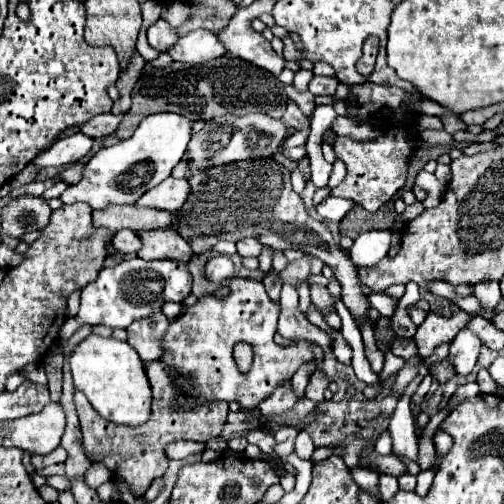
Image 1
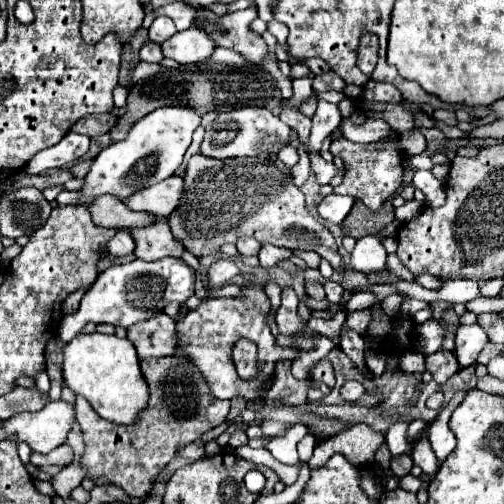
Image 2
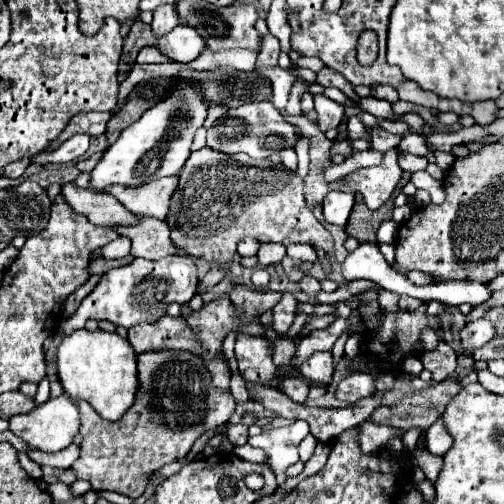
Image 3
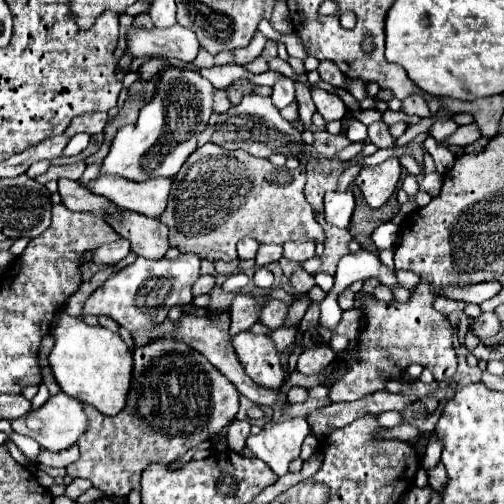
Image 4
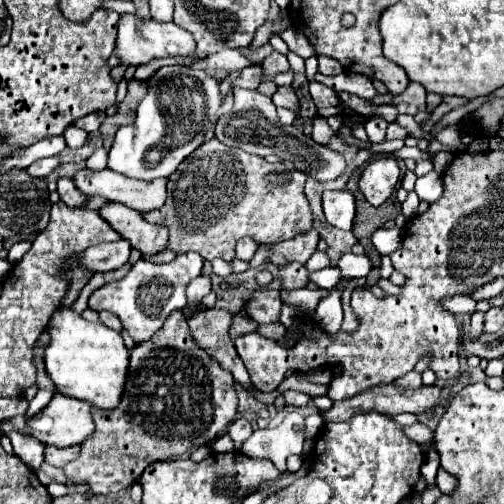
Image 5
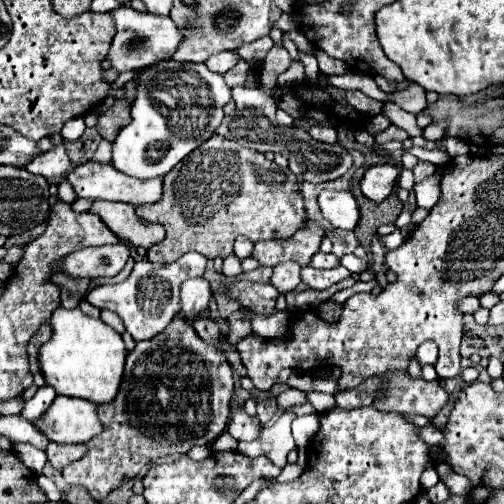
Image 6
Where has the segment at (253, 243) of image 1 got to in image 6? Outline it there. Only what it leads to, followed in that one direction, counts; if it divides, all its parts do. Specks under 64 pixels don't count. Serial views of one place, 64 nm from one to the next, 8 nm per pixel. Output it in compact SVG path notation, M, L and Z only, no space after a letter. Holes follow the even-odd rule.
M238 236L234 242L234 254L238 258L248 258L252 254L252 248L254 248L254 244L246 236Z

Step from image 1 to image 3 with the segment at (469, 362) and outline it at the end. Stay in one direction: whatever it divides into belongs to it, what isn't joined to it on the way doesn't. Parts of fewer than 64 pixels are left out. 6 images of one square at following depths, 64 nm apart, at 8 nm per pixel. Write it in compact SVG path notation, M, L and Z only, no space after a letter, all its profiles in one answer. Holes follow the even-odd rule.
M478 318L474 322L468 322L460 334L464 356L470 356L472 350L478 350L488 340L494 338L496 328L492 328L492 322L488 318Z

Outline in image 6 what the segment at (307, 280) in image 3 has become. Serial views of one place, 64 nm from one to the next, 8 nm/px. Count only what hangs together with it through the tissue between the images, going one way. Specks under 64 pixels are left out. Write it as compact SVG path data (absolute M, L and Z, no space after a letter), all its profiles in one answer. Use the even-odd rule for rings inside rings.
M282 262L274 266L270 284L282 294L292 292L300 284L300 266L296 262Z

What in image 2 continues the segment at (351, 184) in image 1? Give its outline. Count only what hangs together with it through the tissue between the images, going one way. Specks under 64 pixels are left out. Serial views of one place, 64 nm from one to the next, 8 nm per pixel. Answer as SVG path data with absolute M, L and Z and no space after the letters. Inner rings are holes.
M341 137L330 144L330 152L340 156L346 164L346 174L340 186L334 188L336 194L350 194L354 198L360 198L366 208L378 210L402 184L402 158L404 152L400 148L400 142L386 144L382 148L374 148L374 144L359 144Z

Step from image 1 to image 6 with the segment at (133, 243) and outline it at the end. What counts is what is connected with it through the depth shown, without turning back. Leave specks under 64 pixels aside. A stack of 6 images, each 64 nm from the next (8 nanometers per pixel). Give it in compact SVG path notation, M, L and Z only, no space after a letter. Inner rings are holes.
M124 242L92 246L76 250L62 258L62 272L72 278L112 278L116 276L130 256L130 248Z

